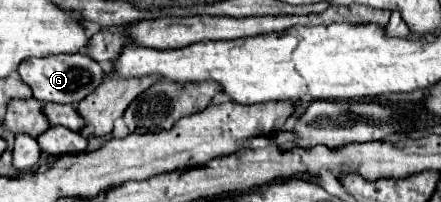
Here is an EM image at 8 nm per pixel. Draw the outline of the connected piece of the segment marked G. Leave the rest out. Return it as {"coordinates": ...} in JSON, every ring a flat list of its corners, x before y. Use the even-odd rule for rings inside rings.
{"coordinates":[[57,54,45,58,29,58,19,66,21,80,33,90,33,96,41,102,59,102,73,104,81,102,81,98,89,96,103,82,103,68,89,58,87,54]]}

